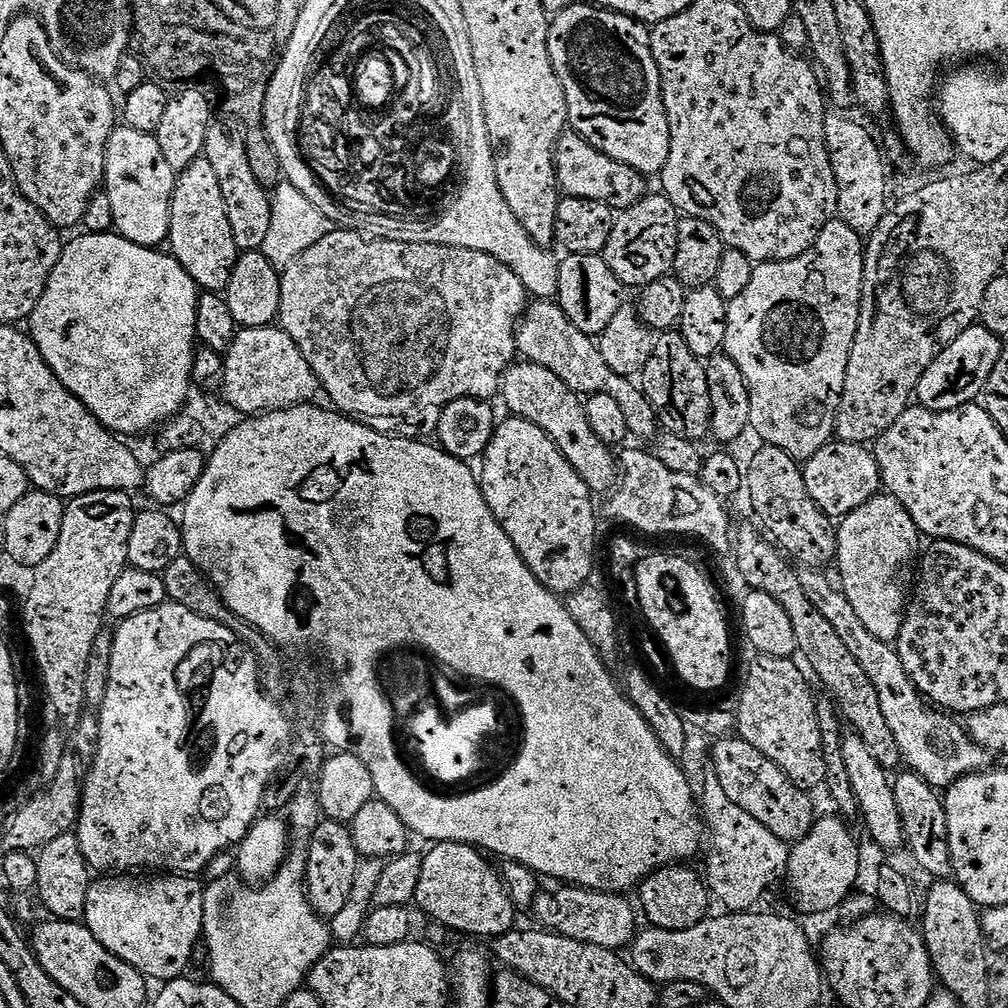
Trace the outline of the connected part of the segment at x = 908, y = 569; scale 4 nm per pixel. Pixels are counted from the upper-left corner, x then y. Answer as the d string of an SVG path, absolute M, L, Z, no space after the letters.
M877 494L839 521L834 553L835 563L840 563L839 583L850 606L854 606L854 614L862 618L862 626L866 626L866 630L880 640L895 638L902 630L904 610L910 599L910 585L914 580L914 563L918 556L916 543L919 540L922 540L922 533L916 528L910 514L890 494Z

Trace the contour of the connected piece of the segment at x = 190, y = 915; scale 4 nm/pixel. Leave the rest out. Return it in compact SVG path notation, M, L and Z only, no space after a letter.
M156 874L144 883L132 883L110 882L101 875L89 883L83 923L106 950L134 966L145 978L153 976L159 982L175 981L185 975L192 947L198 944L204 927L204 888L195 879L199 880L192 874Z

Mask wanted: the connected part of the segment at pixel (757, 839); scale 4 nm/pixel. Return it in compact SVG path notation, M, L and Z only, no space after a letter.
M712 774L704 784L702 796L702 820L706 825L706 852L703 875L711 895L725 904L725 909L743 912L751 909L752 904L768 888L768 883L776 875L783 873L788 866L789 845L778 838L758 818L751 816L742 806L726 798L726 790Z

